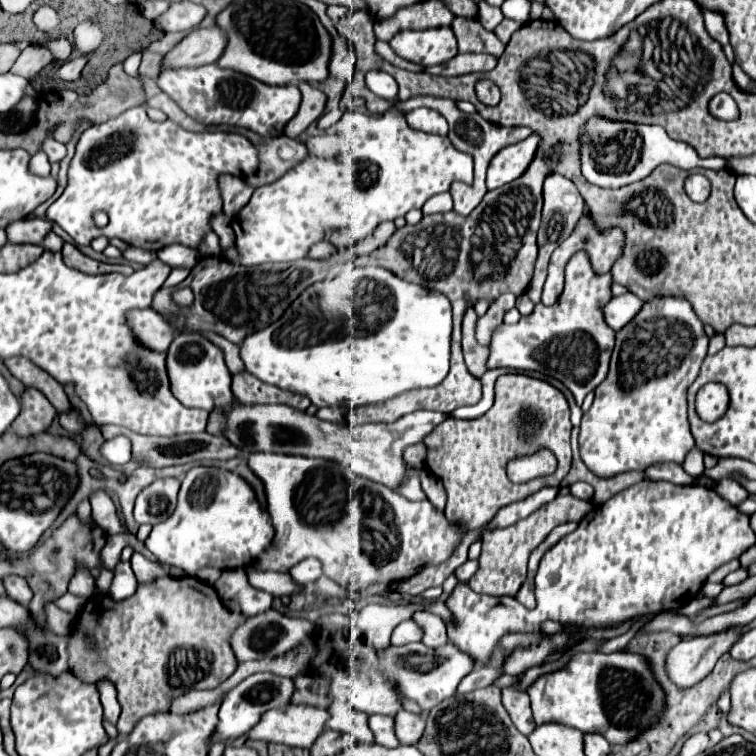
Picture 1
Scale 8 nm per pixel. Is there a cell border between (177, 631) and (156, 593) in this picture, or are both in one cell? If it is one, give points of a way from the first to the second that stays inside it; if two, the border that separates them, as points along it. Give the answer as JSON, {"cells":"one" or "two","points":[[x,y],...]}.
{"cells":"one","points":[[170,611]]}

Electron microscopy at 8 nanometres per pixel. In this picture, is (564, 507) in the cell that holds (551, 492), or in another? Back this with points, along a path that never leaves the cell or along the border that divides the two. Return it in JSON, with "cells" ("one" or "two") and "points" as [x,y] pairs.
{"cells":"two","points":[[488,526],[492,529],[513,526],[513,524],[534,514],[539,508],[552,503],[558,496]]}

